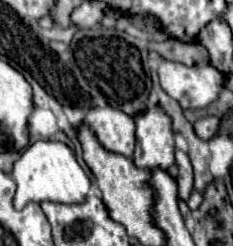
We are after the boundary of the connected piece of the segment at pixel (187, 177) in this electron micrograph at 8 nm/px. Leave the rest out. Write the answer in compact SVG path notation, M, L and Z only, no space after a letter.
M176 147L176 165L178 165L178 195L180 199L188 199L192 193L192 165L184 151Z

